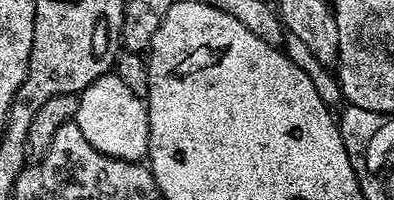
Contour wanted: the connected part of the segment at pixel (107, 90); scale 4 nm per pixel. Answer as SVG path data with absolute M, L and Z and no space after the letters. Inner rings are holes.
M106 74L95 78L95 82L91 82L91 86L87 86L80 92L77 96L75 123L79 126L79 130L83 130L83 138L87 138L87 142L91 142L91 146L95 146L95 150L99 150L111 158L141 162L148 157L149 110L146 101L133 94L131 89L123 83L123 78L119 78L116 74Z

